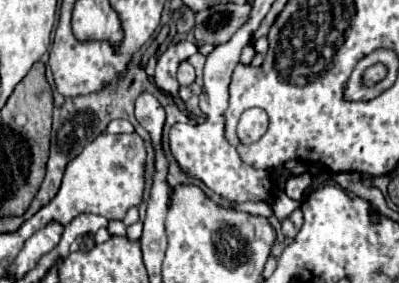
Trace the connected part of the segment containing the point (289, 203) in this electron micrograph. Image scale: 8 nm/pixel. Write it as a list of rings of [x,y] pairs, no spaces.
[[[277,193],[275,195],[275,201],[273,201],[273,213],[275,213],[275,217],[281,221],[281,219],[287,219],[297,207],[299,207],[301,203],[299,201],[293,201],[293,199],[289,199],[285,193]]]

